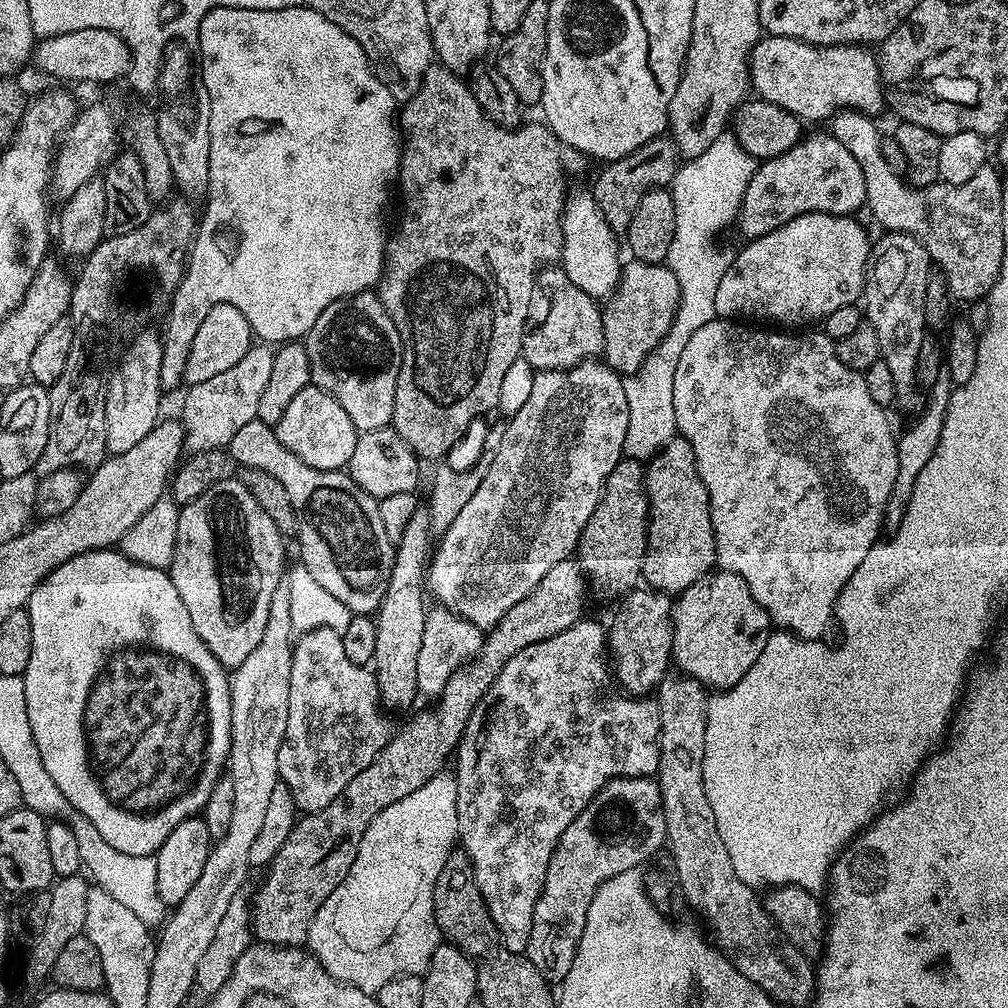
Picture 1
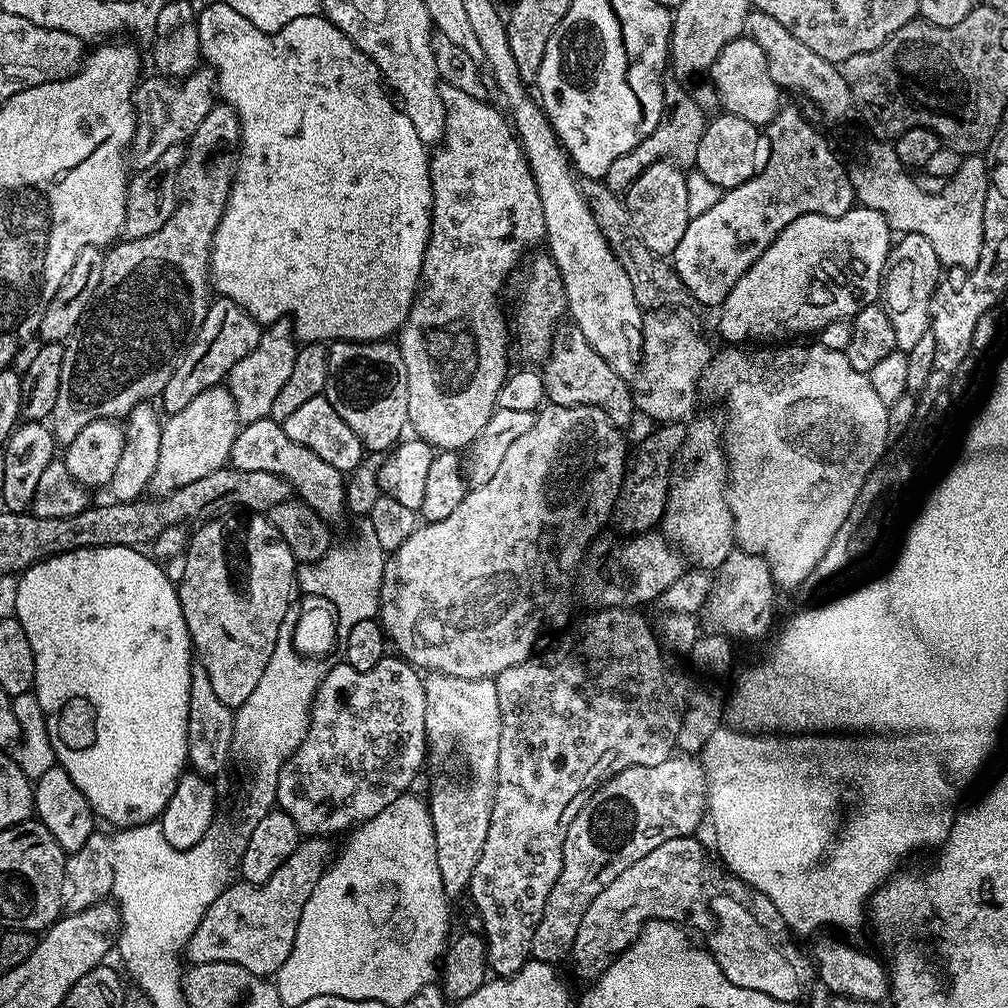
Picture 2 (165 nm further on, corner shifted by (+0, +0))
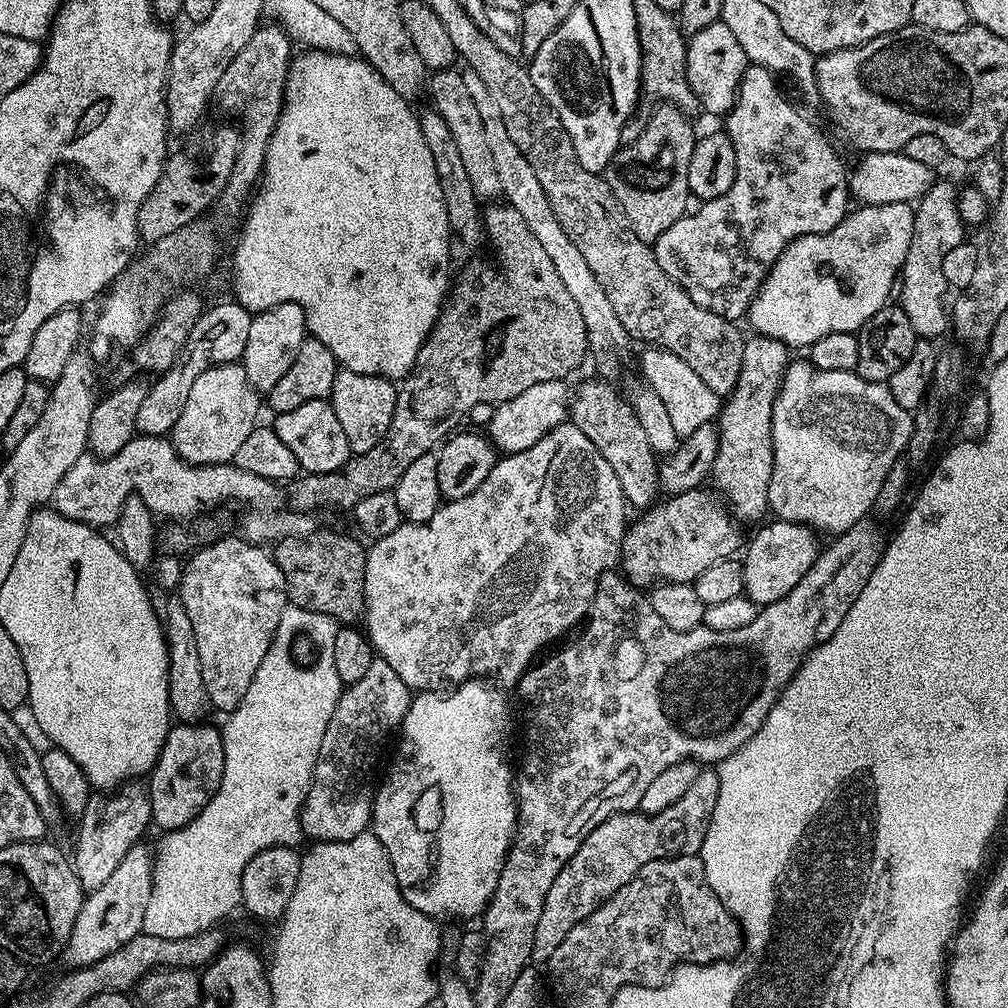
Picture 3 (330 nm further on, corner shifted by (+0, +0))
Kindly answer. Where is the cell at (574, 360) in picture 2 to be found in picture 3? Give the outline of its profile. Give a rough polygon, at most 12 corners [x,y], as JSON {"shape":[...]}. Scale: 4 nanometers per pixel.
{"shape":[[603,379],[570,400],[570,420],[610,462],[629,505],[657,503],[656,451]]}

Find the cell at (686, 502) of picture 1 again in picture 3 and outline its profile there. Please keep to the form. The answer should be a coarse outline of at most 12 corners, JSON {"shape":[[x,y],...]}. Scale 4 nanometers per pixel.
{"shape":[[745,339],[710,480],[745,525],[770,512],[788,345]]}

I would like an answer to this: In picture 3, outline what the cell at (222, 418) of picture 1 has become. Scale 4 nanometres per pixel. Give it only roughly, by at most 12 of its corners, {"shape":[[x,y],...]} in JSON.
{"shape":[[302,306],[253,315],[242,363],[257,393],[290,370],[307,327]]}

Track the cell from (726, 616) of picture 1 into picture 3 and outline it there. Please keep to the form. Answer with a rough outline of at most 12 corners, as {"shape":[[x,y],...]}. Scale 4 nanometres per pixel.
{"shape":[[779,518],[742,556],[744,596],[773,604],[817,563],[813,529]]}

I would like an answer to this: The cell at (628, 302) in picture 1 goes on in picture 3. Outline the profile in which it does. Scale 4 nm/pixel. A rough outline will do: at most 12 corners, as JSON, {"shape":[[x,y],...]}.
{"shape":[[665,348],[640,368],[677,437],[712,424],[721,397]]}

